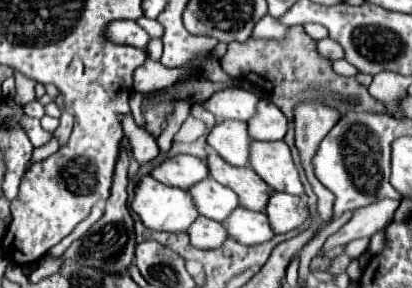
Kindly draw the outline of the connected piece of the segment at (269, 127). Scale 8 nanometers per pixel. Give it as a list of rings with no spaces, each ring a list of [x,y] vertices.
[[[261,100],[257,104],[255,118],[251,118],[247,126],[253,140],[283,140],[289,128],[289,120],[273,102]]]

